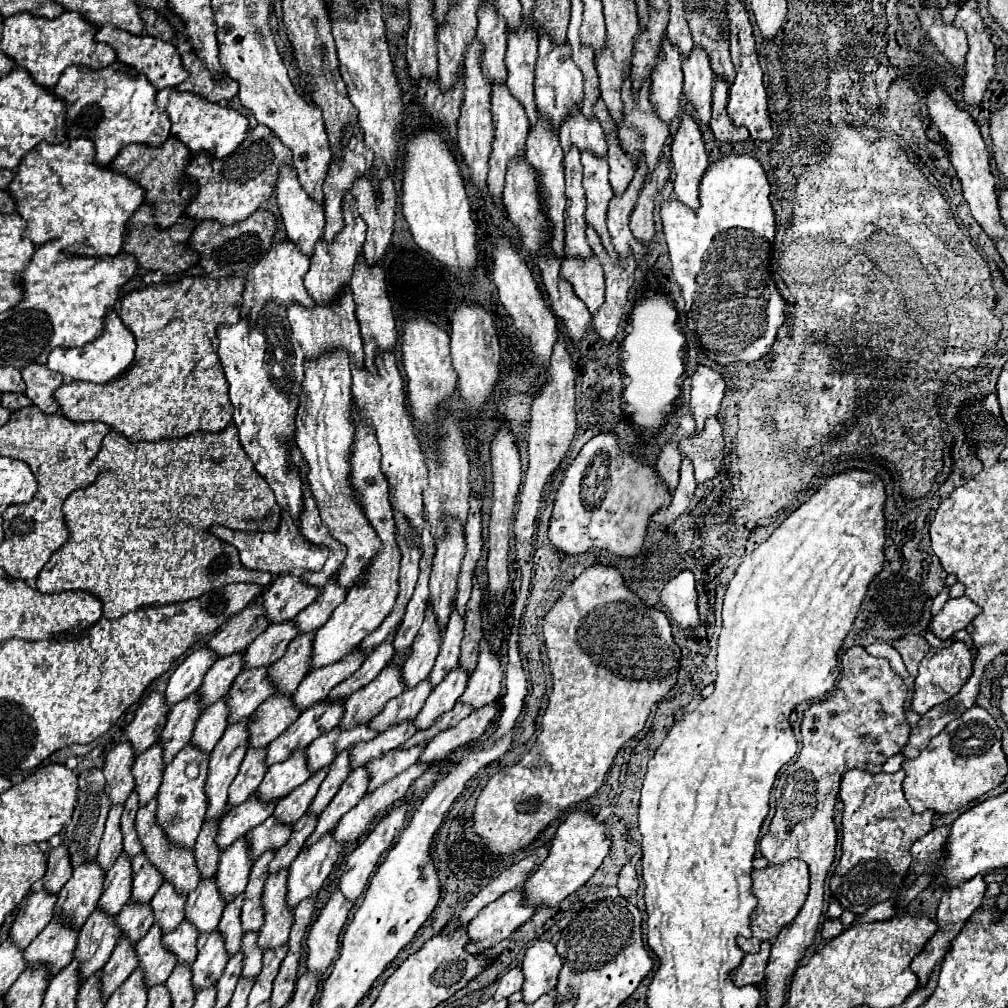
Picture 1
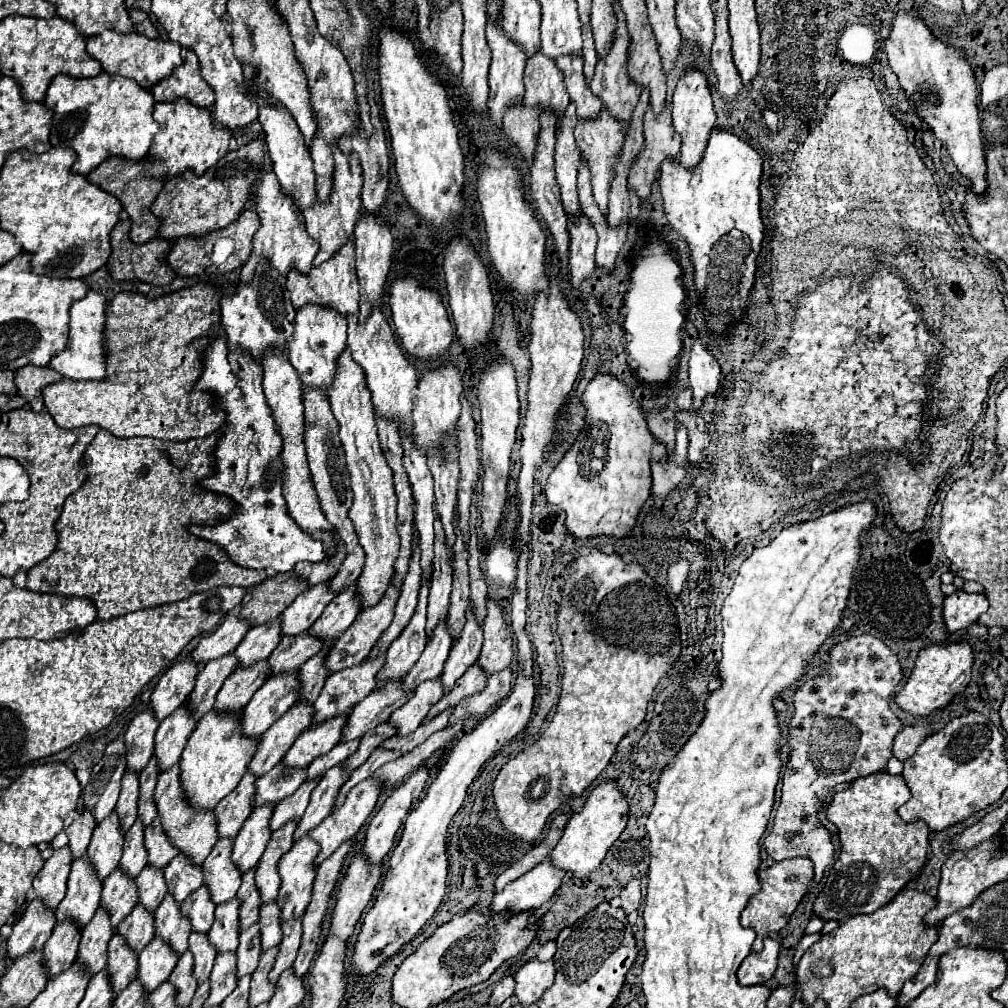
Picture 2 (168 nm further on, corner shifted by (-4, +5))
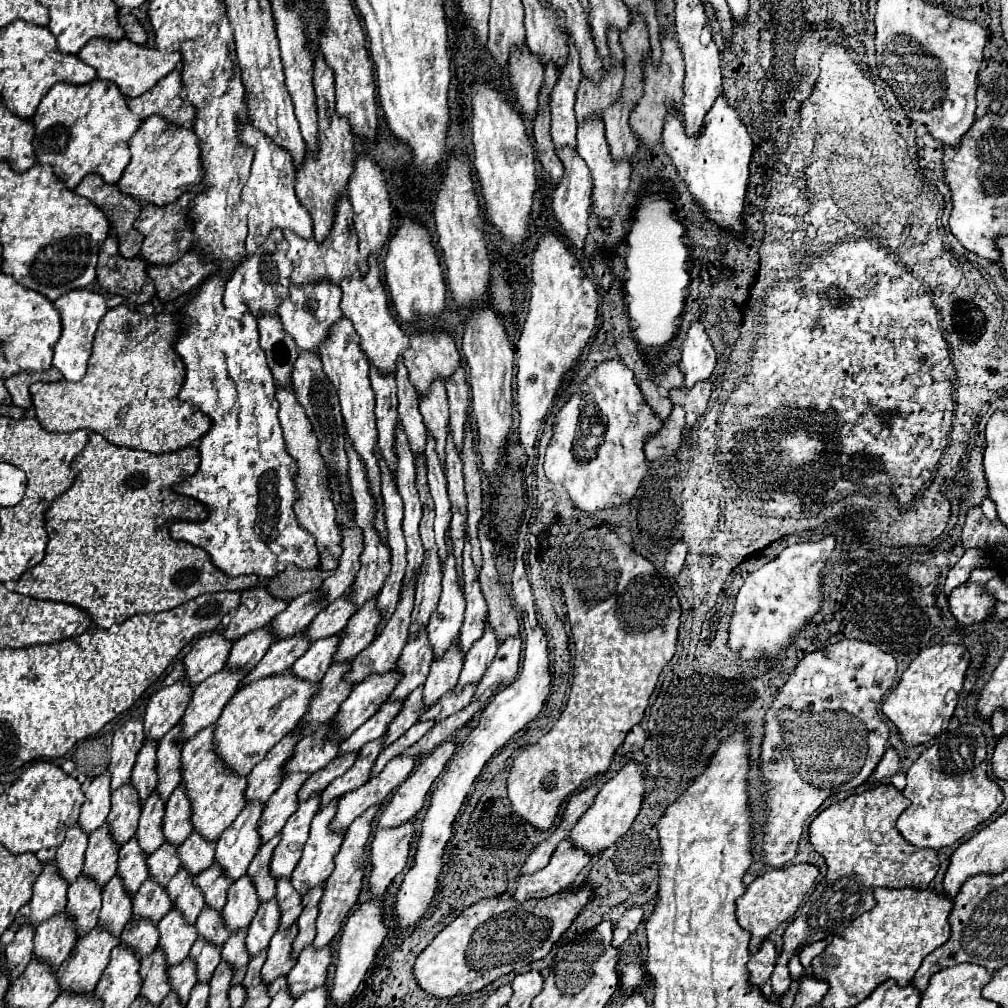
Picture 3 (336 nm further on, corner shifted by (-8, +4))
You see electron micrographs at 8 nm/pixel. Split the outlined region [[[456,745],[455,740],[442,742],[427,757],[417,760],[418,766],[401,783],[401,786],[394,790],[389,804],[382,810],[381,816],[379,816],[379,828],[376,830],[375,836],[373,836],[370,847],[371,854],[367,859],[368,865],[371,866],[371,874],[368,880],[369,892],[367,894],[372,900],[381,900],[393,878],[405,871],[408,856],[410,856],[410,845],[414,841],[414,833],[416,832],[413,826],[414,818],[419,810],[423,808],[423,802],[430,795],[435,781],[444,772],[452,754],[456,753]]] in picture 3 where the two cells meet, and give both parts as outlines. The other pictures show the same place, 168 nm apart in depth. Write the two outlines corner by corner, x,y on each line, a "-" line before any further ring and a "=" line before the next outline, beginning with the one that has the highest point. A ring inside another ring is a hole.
455,740
442,742
442,744
437,746
433,752
430,752
427,757
422,757
422,759
417,760
418,766
412,771
412,774
401,783
401,786
394,790
389,804
382,810
381,816
379,816
378,826
380,828
388,829
399,827
399,825
410,822
412,818
416,817
419,810
423,808
423,802
425,802
427,796
430,795
435,781
438,780
440,775
444,772
452,754
456,753
456,745
=
414,818
410,822
393,828
378,828
373,836
370,851
371,854
367,859
368,865
371,866
371,874
369,876
369,897
372,900
381,900
386,894
387,887
392,883
393,878
397,874
405,871
408,856
410,856
410,845
414,841

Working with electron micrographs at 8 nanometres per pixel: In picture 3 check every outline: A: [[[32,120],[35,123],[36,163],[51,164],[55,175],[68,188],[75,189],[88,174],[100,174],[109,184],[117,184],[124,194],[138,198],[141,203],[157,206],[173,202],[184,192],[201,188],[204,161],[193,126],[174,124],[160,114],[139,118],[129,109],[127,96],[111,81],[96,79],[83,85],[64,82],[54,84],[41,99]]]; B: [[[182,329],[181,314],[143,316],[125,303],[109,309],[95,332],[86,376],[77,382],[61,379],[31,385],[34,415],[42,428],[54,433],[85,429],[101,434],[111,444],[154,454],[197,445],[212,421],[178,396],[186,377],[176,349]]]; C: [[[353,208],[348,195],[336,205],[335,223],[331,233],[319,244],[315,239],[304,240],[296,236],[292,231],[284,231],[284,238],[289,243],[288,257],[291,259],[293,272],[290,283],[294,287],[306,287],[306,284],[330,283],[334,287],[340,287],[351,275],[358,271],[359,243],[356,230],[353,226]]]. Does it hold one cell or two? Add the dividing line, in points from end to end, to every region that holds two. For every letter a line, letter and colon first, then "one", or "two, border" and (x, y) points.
A: two, border (144, 119), (141, 126), (128, 141), (130, 159), (117, 183)
B: one
C: one

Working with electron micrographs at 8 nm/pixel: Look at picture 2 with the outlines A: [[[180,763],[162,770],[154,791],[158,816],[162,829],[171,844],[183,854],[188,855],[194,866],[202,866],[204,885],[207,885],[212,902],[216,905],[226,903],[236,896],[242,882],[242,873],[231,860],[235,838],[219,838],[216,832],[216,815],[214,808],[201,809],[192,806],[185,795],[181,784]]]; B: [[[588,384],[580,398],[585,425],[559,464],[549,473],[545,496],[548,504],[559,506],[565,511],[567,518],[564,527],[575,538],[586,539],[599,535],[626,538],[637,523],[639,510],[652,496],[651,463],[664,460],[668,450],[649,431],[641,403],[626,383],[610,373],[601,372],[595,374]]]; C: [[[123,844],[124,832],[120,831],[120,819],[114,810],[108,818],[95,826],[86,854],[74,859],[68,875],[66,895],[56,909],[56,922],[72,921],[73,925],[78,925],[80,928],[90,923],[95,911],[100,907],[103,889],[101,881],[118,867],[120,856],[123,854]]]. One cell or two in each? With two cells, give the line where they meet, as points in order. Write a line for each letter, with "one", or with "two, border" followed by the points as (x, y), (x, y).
A: two, border (220, 838), (202, 861), (202, 865)
B: one
C: two, border (86, 854), (96, 877), (100, 881)

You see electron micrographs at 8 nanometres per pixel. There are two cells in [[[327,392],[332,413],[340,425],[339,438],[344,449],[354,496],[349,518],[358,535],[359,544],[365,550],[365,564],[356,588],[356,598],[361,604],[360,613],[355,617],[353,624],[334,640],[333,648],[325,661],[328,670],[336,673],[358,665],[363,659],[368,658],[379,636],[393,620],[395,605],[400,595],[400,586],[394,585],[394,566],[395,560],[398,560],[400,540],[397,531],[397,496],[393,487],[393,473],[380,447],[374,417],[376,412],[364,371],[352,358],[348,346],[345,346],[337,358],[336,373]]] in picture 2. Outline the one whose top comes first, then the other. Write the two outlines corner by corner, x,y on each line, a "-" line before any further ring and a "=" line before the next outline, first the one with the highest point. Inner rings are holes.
345,346
344,351
337,358
336,373
327,392
332,413
340,425
339,438
344,449
347,470
348,474
350,474
352,495
354,496
349,518
351,518
354,525
356,535
358,535
359,544
365,550
365,564
356,588
356,598
360,600
361,609
365,609
374,606
386,594
386,589
390,587
390,581
394,578
395,560
398,560
400,540
397,531
397,496
393,487
393,473
380,447
378,427
374,417
376,412
374,412
367,380
364,378
364,371
352,358
348,346
=
392,578
390,587
386,589
386,594
383,595
383,598
375,603
374,606
361,609
360,613
355,617
353,624
339,638
334,640
333,648
330,649
330,653
325,661
328,670
336,673
337,671
342,671
342,669
358,665
363,662
363,659
368,658
369,652
377,644
379,636
385,632
385,629
389,627
393,620
395,605
399,595
400,586
394,585
394,578

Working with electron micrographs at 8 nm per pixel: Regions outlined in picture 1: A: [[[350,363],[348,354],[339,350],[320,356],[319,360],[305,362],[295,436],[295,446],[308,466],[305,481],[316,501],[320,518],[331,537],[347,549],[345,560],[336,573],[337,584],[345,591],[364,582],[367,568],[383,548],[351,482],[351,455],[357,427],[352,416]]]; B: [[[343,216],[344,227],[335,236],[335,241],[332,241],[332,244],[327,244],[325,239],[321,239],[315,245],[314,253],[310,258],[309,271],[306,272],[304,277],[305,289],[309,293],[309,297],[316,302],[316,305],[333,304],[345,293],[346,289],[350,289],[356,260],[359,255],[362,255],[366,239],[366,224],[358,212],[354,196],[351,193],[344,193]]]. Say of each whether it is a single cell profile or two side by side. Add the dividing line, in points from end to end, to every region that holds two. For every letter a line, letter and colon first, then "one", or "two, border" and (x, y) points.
A: one
B: one

